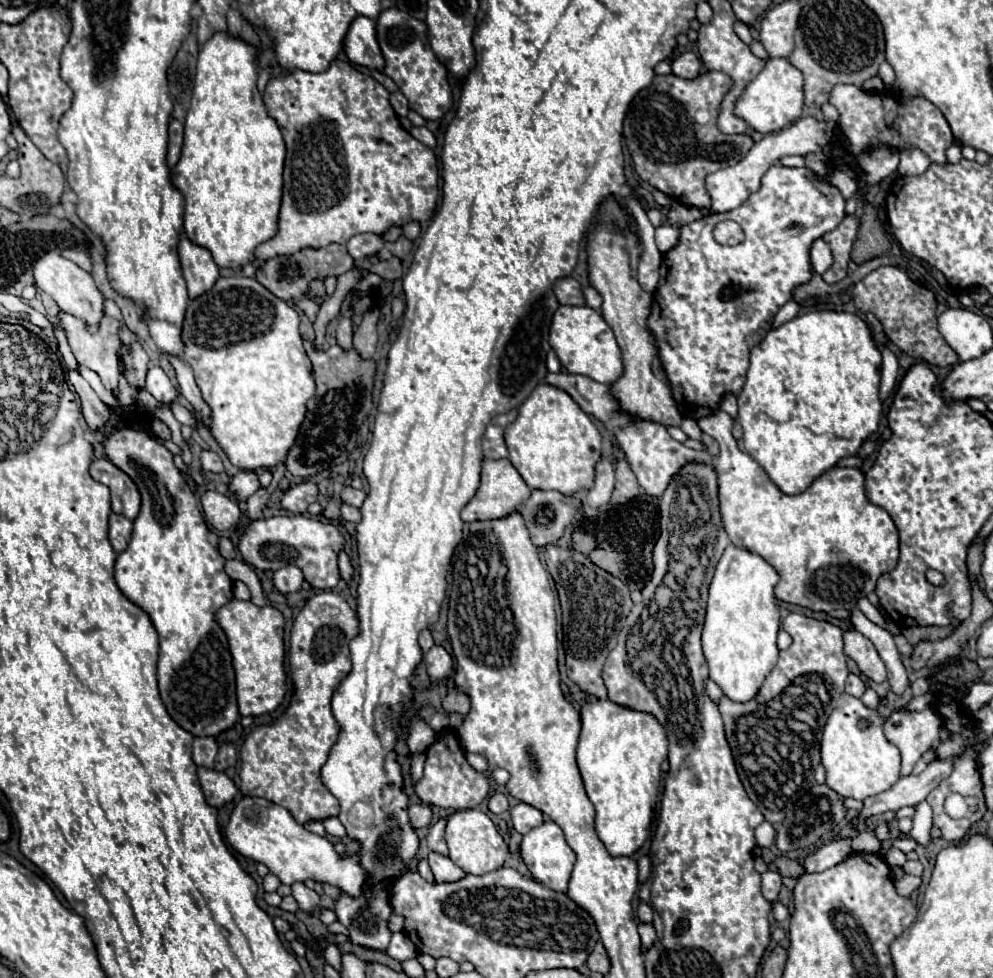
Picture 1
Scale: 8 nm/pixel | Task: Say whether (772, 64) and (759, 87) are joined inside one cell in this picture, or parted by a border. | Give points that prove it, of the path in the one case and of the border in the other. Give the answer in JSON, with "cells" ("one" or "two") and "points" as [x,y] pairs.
{"cells":"one","points":[[770,77]]}

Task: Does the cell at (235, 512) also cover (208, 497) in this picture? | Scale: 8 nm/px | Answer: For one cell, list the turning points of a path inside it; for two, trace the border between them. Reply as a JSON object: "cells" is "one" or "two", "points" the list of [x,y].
{"cells":"one","points":[[234,511]]}

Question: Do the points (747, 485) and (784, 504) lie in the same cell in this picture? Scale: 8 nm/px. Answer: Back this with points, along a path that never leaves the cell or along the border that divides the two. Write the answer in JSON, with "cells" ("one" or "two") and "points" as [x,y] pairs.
{"cells":"one","points":[[748,496],[768,507]]}

